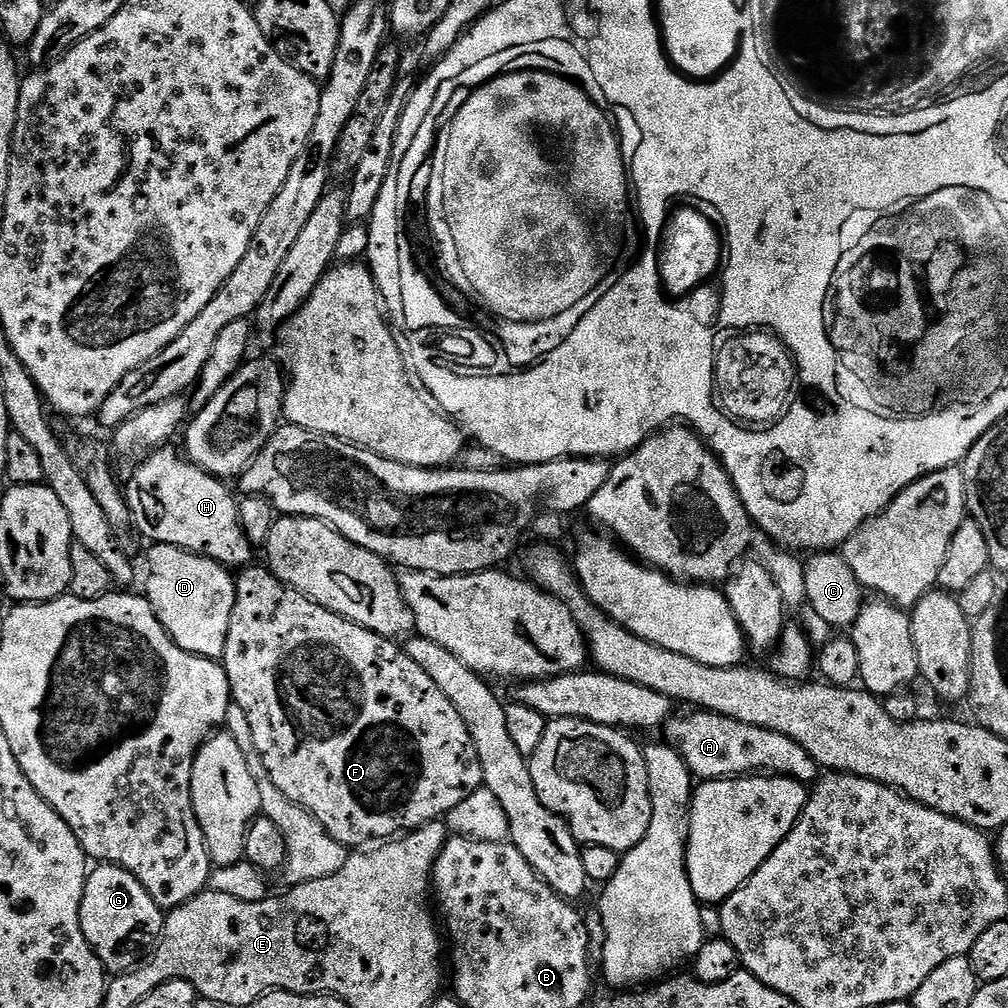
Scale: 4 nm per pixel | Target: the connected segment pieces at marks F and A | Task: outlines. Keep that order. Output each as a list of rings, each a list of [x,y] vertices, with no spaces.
[[[241,567],[240,576],[238,572],[235,577],[234,614],[230,614],[230,630],[226,634],[222,663],[234,703],[246,710],[250,734],[262,758],[262,766],[266,766],[274,786],[278,786],[286,798],[307,808],[311,816],[318,818],[330,838],[345,846],[364,846],[367,840],[384,842],[405,830],[415,830],[426,822],[444,818],[454,806],[481,788],[484,782],[482,762],[478,762],[478,750],[474,750],[474,738],[470,738],[470,730],[466,722],[462,722],[462,714],[450,706],[450,698],[438,690],[434,678],[427,676],[426,670],[422,670],[422,666],[418,666],[418,662],[414,662],[401,645],[399,648],[395,639],[380,636],[355,620],[348,620],[337,612],[318,606],[310,597],[281,582],[267,567],[252,567]]]
[[[688,710],[685,716],[673,715],[662,729],[663,739],[676,749],[697,781],[723,780],[749,774],[775,774],[789,776],[808,786],[817,779],[818,765],[794,738],[766,730],[762,726],[750,726],[734,718],[703,710]]]

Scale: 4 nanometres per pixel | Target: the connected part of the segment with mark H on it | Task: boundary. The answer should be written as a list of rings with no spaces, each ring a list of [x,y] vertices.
[[[160,446],[149,451],[148,456],[132,472],[132,477],[126,482],[126,495],[128,509],[132,515],[135,531],[140,532],[152,544],[169,544],[184,548],[188,552],[197,552],[211,560],[217,560],[225,566],[244,566],[254,552],[254,546],[244,537],[240,526],[238,510],[236,509],[237,497],[232,497],[232,492],[227,488],[225,481],[219,476],[212,476],[202,470],[191,460],[185,458],[179,451],[175,452],[172,446]]]

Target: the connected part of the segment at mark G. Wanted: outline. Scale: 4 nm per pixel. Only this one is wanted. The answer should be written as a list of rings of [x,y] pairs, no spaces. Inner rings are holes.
[[[100,862],[89,871],[88,879],[84,882],[80,925],[86,942],[90,942],[90,946],[98,954],[98,958],[109,973],[124,972],[127,968],[134,967],[136,963],[139,965],[140,955],[144,951],[147,953],[159,941],[160,934],[164,931],[165,919],[165,913],[156,905],[154,898],[150,898],[142,882],[138,882],[138,878],[134,878],[134,874],[130,874],[122,866]]]

